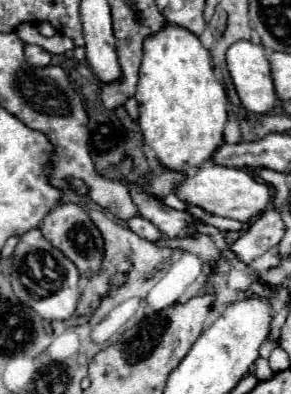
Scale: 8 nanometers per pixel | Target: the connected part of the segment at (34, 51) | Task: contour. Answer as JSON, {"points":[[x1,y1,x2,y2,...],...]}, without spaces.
{"points":[[25,45,25,57,37,67,45,67,51,63,51,53,39,45]]}

